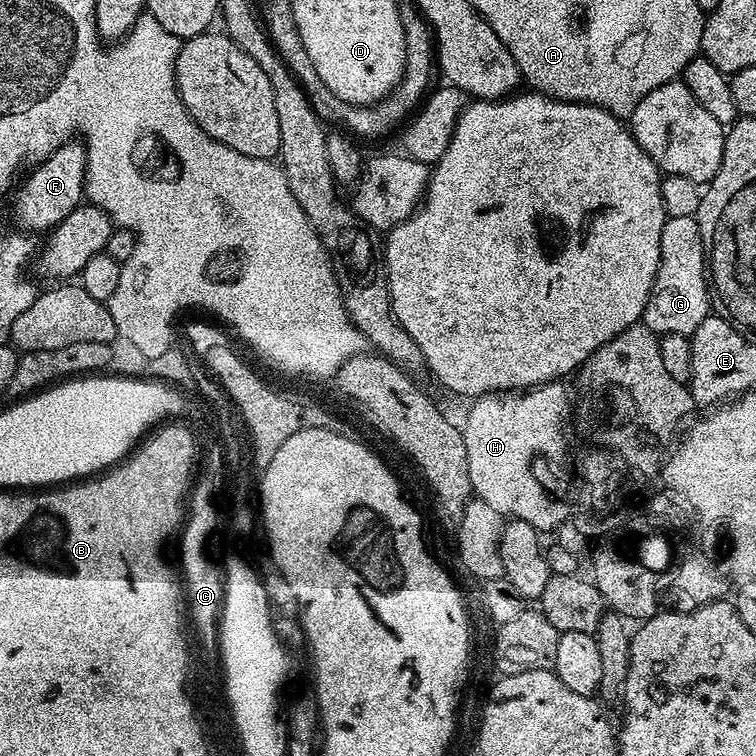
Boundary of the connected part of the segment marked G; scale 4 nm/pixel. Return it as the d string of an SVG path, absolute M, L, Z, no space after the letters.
M668 216L662 228L662 250L660 251L658 274L654 278L654 286L648 299L648 309L643 314L642 323L659 337L666 334L682 334L690 338L694 334L694 330L698 330L698 326L702 326L702 322L709 314L710 276L706 271L702 230L698 226L695 216Z

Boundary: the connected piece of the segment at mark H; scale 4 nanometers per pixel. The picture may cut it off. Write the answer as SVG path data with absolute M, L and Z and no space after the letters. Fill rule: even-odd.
M553 382L539 388L481 396L471 401L472 409L462 423L475 499L494 506L502 517L530 522L541 534L563 522L563 503L554 497L544 500L544 492L532 484L532 476L528 476L524 464L528 464L528 444L540 444L544 440L548 420L556 420L556 412L560 412L560 404L564 404L568 392L563 383Z

